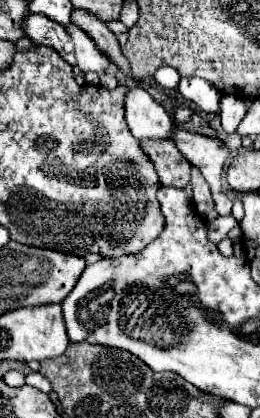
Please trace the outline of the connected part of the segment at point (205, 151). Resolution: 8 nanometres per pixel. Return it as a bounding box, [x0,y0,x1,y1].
[172,127,232,215]

